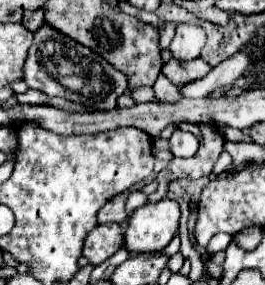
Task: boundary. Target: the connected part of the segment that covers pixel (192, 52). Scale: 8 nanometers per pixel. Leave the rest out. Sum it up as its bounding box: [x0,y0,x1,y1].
[169,23,205,61]

